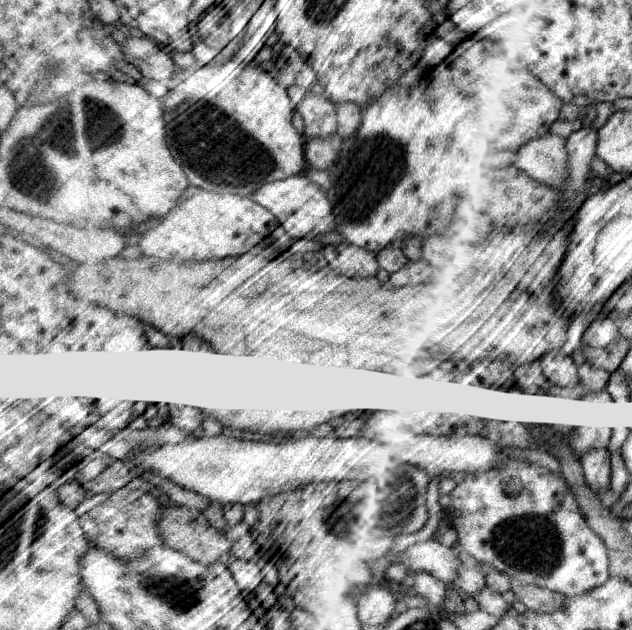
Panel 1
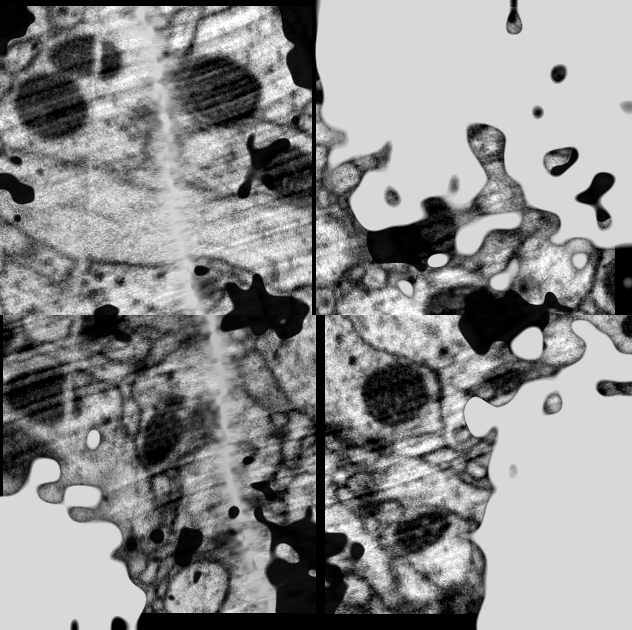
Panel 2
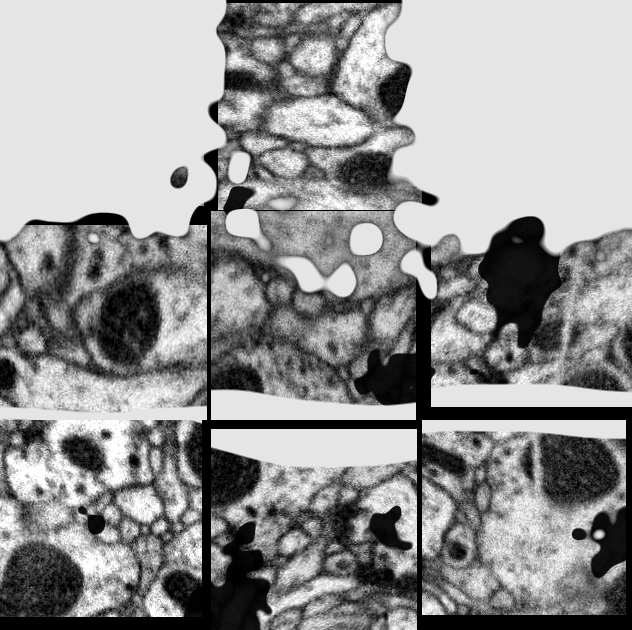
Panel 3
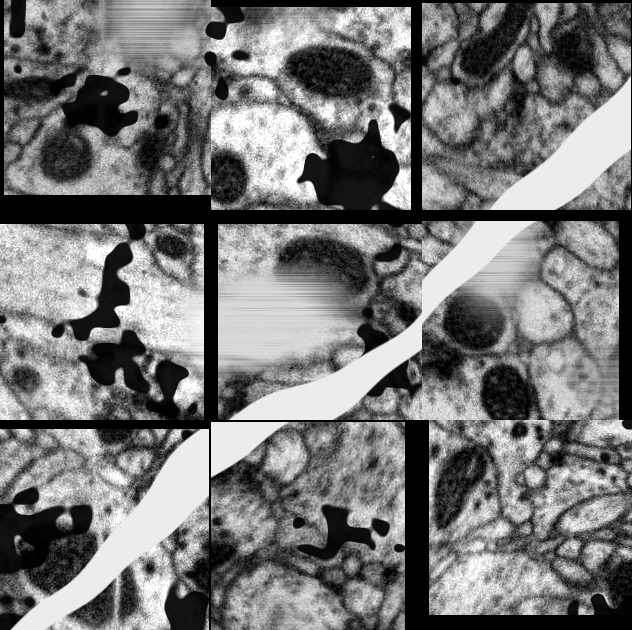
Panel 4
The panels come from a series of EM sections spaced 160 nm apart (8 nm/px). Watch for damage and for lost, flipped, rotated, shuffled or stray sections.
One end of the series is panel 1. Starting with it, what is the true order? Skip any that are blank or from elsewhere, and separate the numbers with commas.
1, 3, 2, 4

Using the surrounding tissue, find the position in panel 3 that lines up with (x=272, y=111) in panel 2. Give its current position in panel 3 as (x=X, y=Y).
(x=375, y=121)

